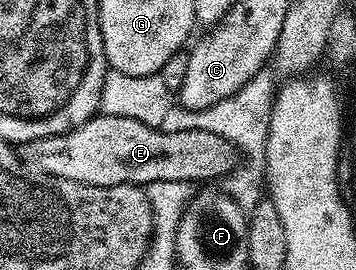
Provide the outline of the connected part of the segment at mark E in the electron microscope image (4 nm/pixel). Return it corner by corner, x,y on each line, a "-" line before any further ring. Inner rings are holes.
101,112
95,114
93,118
89,118
84,124
73,126
68,132
23,142
20,146
20,157
23,163
29,164
35,171
51,174
64,180
76,180
76,184
88,184
89,186
128,184
146,188
160,182
187,184
206,182
209,178
224,177
230,169
233,171
239,165
239,163
237,164
238,156
240,157
239,148
230,139
216,136
216,132
159,128
140,124
140,120
132,120
128,116
112,116

